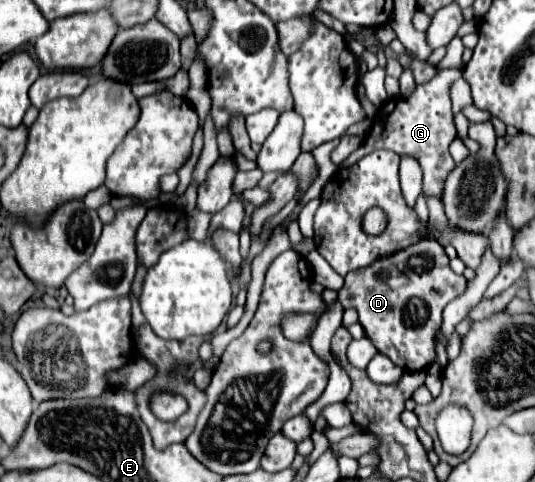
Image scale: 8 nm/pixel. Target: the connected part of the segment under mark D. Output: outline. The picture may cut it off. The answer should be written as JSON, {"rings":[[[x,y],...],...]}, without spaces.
{"rings":[[[422,240],[392,254],[388,264],[376,264],[370,274],[356,272],[354,276],[350,272],[344,280],[344,288],[338,292],[340,304],[358,312],[364,332],[378,352],[386,352],[406,372],[426,370],[430,366],[436,354],[434,338],[442,324],[442,310],[468,288],[468,280],[452,272],[444,246],[436,240]]]}

